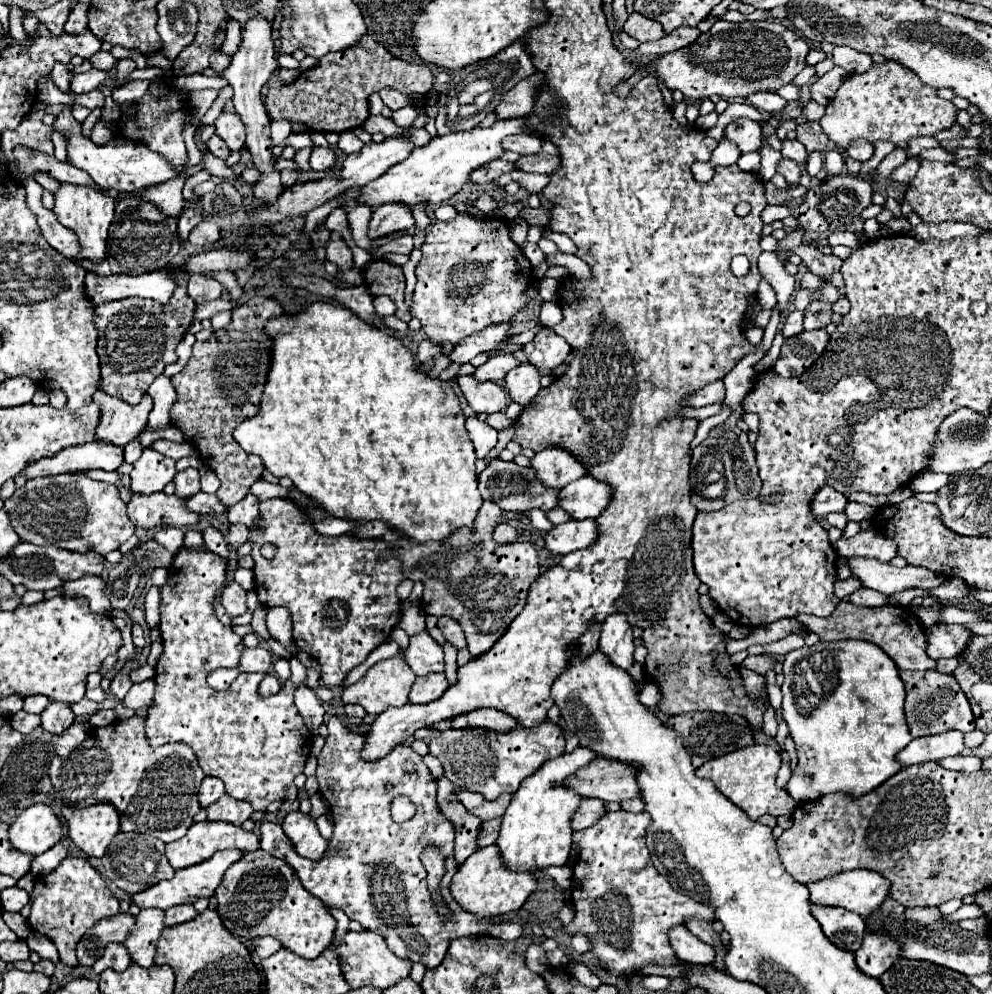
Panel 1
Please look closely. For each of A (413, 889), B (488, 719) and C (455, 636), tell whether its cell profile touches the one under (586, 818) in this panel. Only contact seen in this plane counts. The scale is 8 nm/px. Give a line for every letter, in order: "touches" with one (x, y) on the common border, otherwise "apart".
A: apart
B: apart
C: apart

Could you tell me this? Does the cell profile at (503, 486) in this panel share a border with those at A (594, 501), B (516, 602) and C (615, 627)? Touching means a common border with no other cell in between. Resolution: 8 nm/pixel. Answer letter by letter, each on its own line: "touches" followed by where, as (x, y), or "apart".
A: touches (558, 497)
B: touches (496, 504)
C: apart

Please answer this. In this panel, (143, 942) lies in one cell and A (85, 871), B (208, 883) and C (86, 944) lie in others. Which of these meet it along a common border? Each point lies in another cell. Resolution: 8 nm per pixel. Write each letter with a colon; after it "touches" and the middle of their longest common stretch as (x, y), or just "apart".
A: apart
B: touches (154, 908)
C: touches (131, 930)

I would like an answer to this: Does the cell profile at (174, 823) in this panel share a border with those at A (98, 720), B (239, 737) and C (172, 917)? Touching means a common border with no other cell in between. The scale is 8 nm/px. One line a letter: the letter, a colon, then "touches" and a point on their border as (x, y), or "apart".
A: touches (105, 725)
B: touches (173, 742)
C: apart

